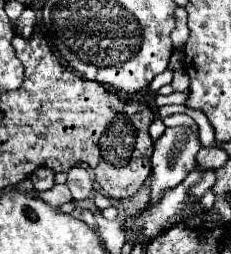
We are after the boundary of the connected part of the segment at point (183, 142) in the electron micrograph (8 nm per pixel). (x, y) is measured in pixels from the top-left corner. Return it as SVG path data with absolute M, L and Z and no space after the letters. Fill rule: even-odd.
M168 127L166 133L154 143L152 155L152 181L150 181L150 203L166 189L174 189L186 179L186 175L196 167L196 153L200 149L200 139L188 127Z

